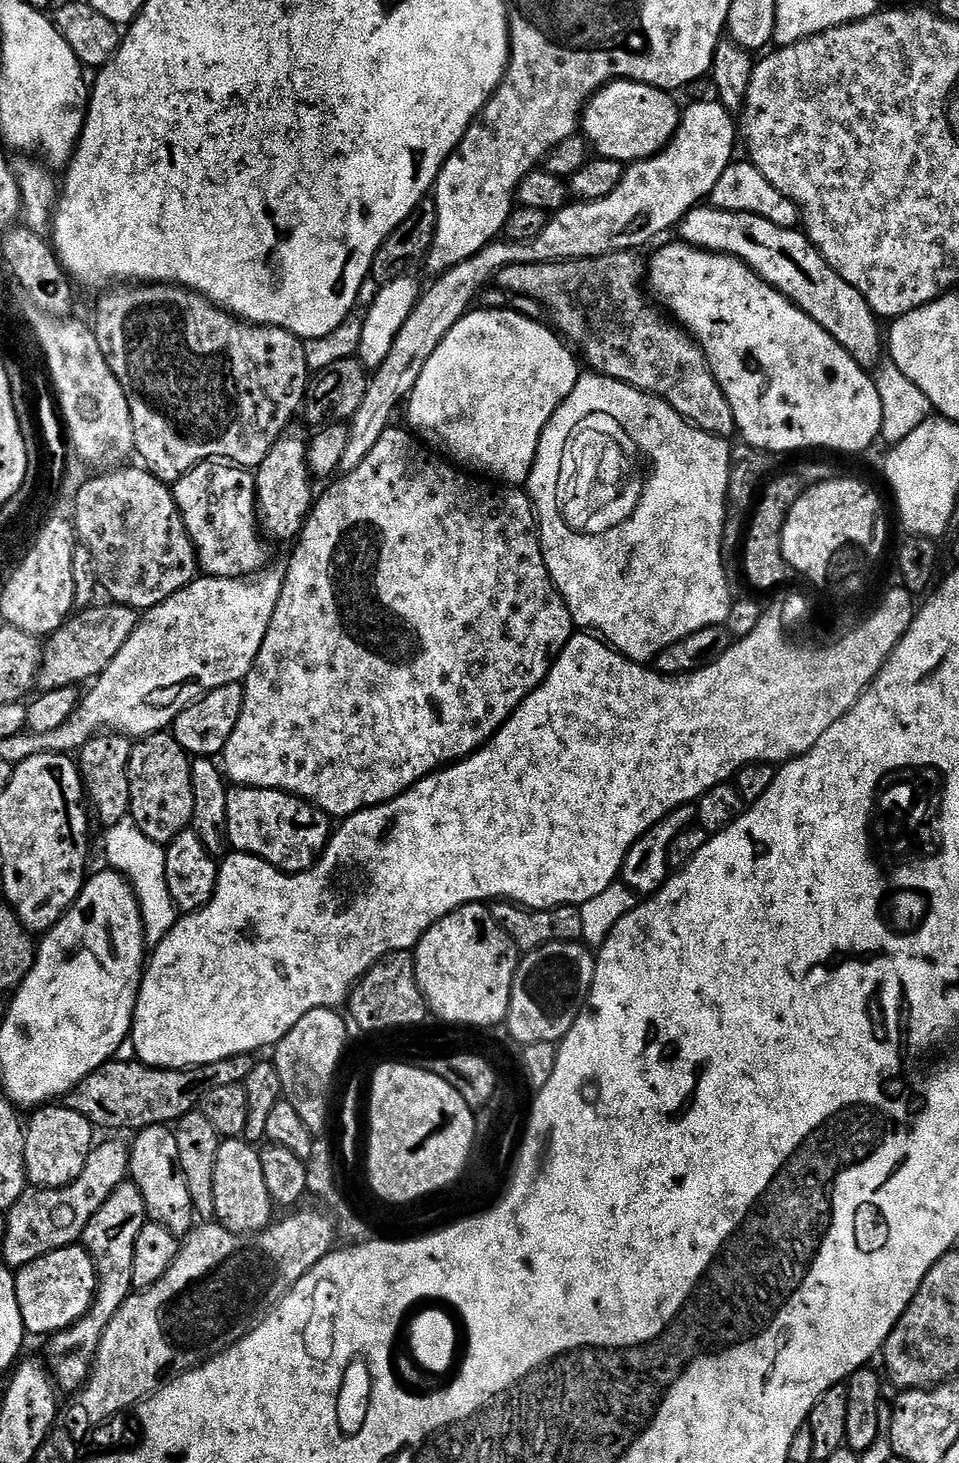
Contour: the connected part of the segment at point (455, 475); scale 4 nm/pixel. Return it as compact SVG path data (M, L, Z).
M391 426L386 429L379 438L378 443L374 445L374 450L370 450L370 454L366 454L366 458L362 458L362 462L354 471L343 473L339 479L332 482L337 482L337 484L329 483L327 485L329 488L321 496L319 493L312 511L309 512L308 518L304 522L304 528L299 534L298 543L295 545L297 548L293 550L292 557L286 560L288 573L282 586L282 598L278 598L278 606L274 610L274 618L270 618L270 630L266 630L266 638L262 642L262 650L258 650L258 658L254 658L254 666L242 681L244 686L242 714L238 718L238 726L234 726L234 734L230 734L230 742L226 742L222 753L222 771L233 785L250 788L278 788L291 792L315 804L317 808L327 812L329 817L332 818L337 818L336 816L347 818L355 814L355 812L361 812L363 808L375 808L377 804L385 804L386 801L403 794L407 788L412 787L419 780L432 775L441 766L459 762L464 757L472 755L477 748L487 744L495 736L497 730L504 725L505 720L511 716L517 706L548 677L548 671L552 668L552 661L560 655L561 650L566 646L566 642L574 634L570 610L546 570L544 551L540 548L538 517L532 507L531 499L523 491L517 490L512 486L493 486L491 483L488 483L489 485L479 484L478 481L471 480L471 478L476 478L457 470L447 459L444 459L444 461L439 460L436 456L431 456L415 440L417 437L411 431L401 428Z

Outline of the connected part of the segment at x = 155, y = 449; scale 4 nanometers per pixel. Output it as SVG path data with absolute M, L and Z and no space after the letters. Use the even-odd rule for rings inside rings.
M132 400L129 404L130 414L132 415L132 425L134 426L134 442L136 443L134 452L138 457L141 456L143 467L157 476L159 480L165 482L175 482L185 476L191 468L205 462L231 462L233 465L240 465L242 456L242 440L240 440L240 430L232 432L228 436L208 436L208 446L200 446L194 440L184 442L178 438L170 426L152 410L148 410L144 404Z

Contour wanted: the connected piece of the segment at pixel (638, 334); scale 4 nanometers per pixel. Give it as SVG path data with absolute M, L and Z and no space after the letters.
M625 250L605 256L589 256L587 260L557 260L555 264L519 264L503 268L498 274L498 280L501 280L499 283L505 289L512 288L513 297L525 296L543 311L545 308L551 327L569 345L578 349L583 363L587 367L589 364L593 373L621 380L631 388L665 400L679 416L683 416L693 428L701 432L725 438L735 437L737 430L734 410L730 410L730 402L726 394L722 394L722 386L718 386L704 351L681 325L669 319L650 299L646 291L646 264L636 256L639 255L635 251Z

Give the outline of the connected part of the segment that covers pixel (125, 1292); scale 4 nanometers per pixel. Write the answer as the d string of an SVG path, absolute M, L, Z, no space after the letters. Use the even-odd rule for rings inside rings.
M125 1182L116 1187L114 1194L110 1194L110 1198L106 1198L106 1202L98 1210L98 1214L94 1214L86 1226L82 1237L82 1246L92 1255L92 1261L96 1264L96 1274L98 1277L96 1299L92 1301L92 1308L89 1312L77 1324L73 1324L71 1328L65 1328L63 1332L55 1333L47 1341L47 1344L49 1344L46 1363L49 1371L52 1373L52 1379L61 1393L68 1392L67 1394L75 1394L83 1388L85 1382L88 1380L88 1375L92 1373L92 1360L96 1356L96 1348L100 1345L100 1339L110 1322L110 1318L114 1318L114 1314L118 1314L122 1302L126 1302L134 1291L132 1286L132 1275L134 1274L134 1242L138 1238L142 1226L146 1223L147 1215L148 1207L144 1205L142 1190L137 1184Z

